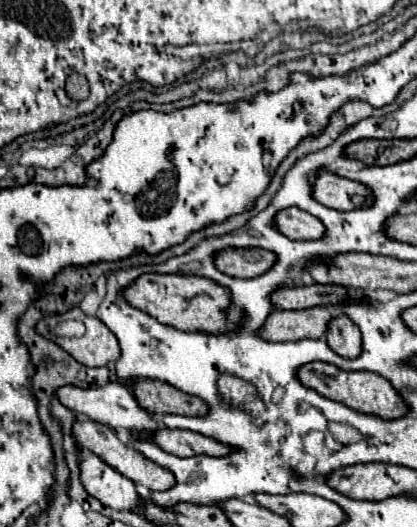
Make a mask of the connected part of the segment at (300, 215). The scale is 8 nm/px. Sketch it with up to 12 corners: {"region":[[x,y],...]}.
{"region":[[302,209],[276,213],[276,229],[290,239],[320,239],[324,225]]}

